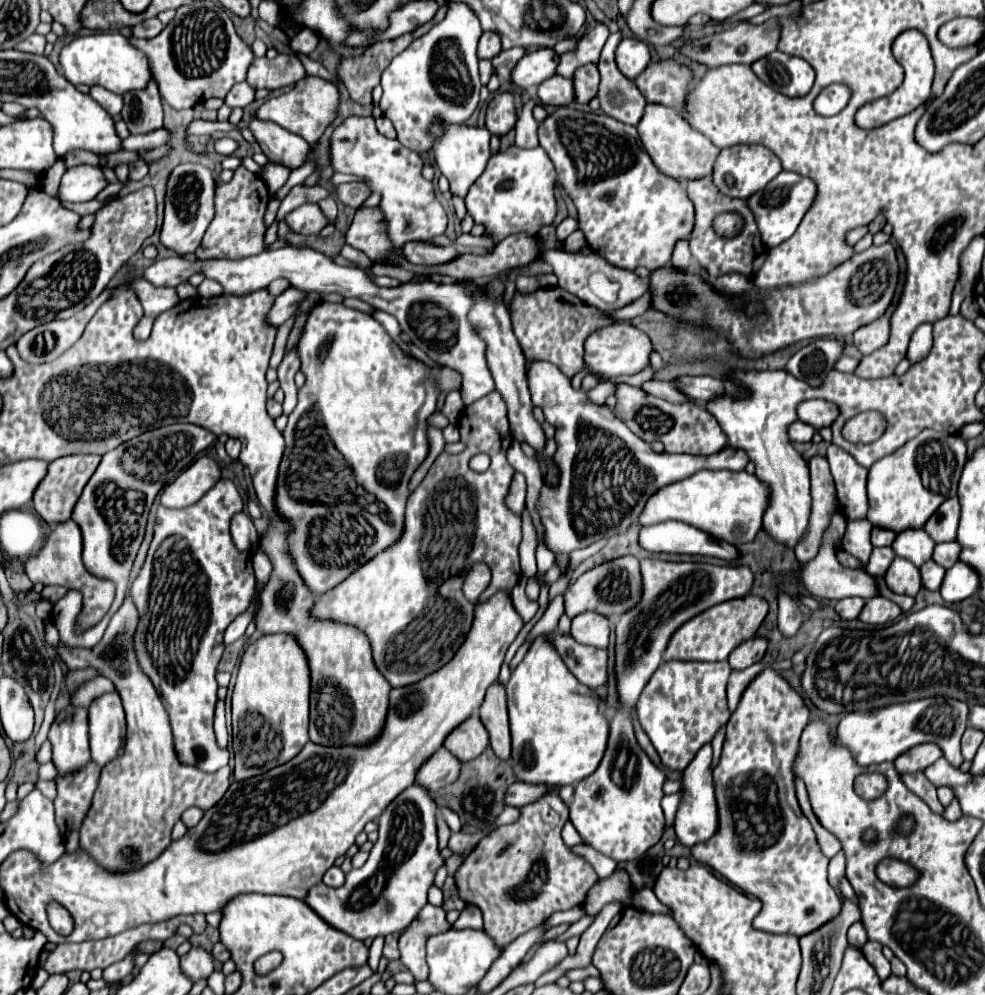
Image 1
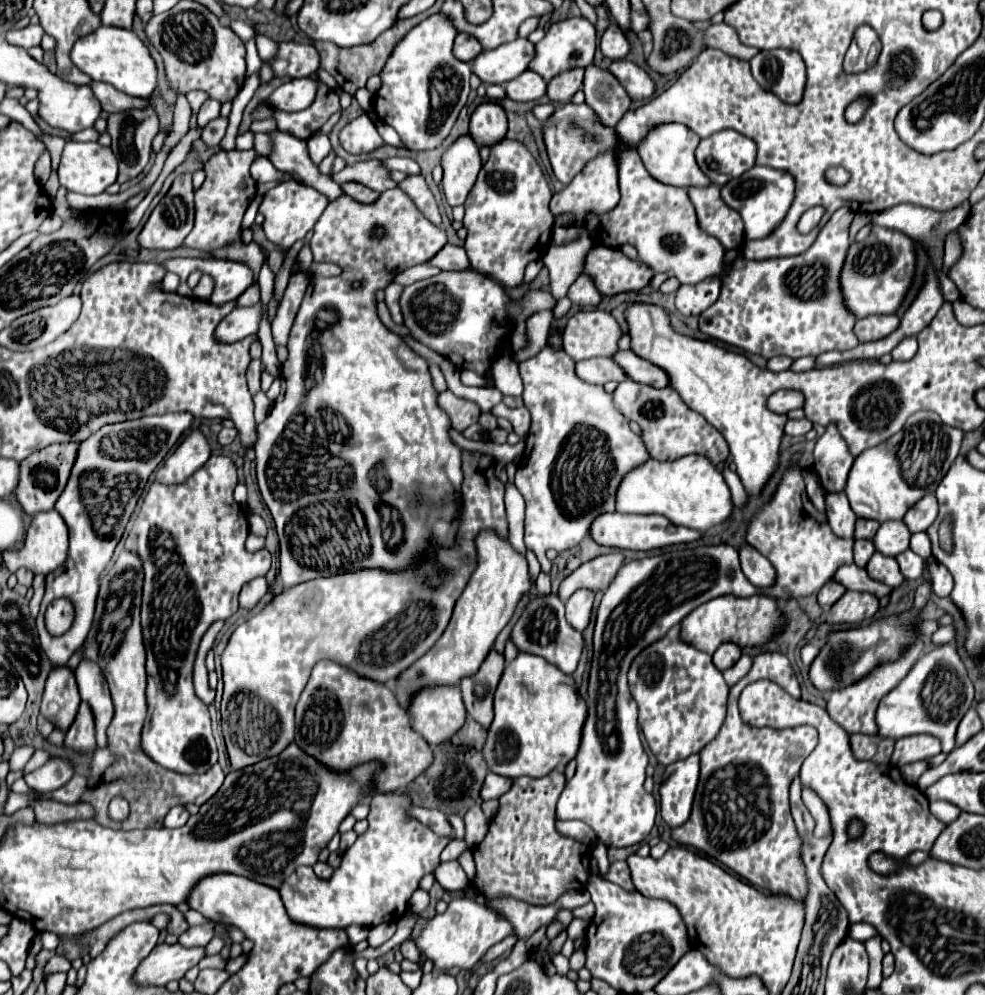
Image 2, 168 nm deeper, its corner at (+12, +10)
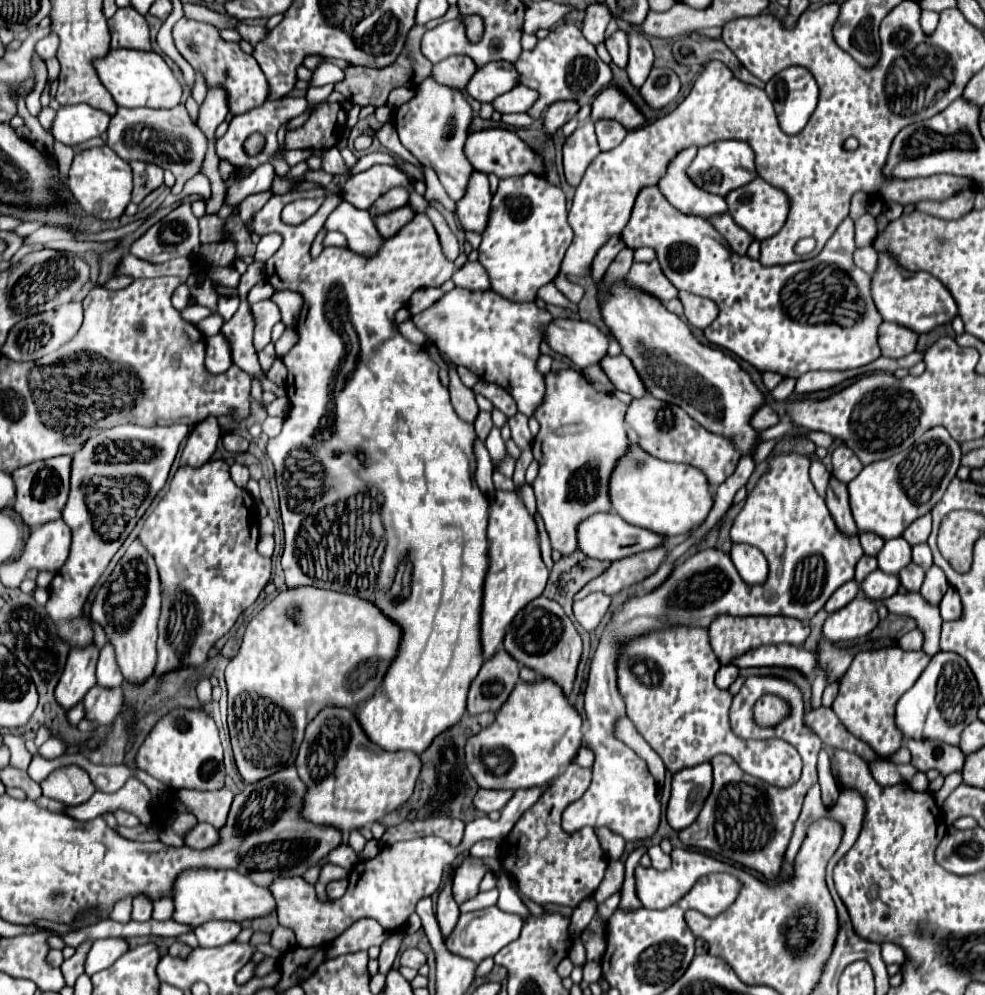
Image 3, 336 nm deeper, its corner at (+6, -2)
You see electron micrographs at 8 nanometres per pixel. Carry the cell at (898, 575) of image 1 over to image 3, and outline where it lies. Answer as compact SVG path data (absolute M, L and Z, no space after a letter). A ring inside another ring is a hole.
M874 570L862 584L860 584L860 592L876 602L876 600L884 600L890 598L894 592L898 592L900 588L900 580L894 574L884 574L882 570Z

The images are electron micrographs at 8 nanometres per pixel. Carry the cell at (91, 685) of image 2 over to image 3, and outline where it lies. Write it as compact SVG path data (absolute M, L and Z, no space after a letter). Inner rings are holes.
M106 642L104 648L100 650L96 678L98 678L98 684L104 688L116 688L124 682L122 672L118 670L118 664L114 660L114 646L110 646L110 642Z

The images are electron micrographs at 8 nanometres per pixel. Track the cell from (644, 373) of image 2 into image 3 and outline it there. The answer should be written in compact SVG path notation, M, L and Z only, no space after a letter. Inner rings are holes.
M604 356L602 362L598 362L602 366L602 372L608 374L610 382L616 386L616 390L628 392L634 398L642 398L646 394L646 388L638 376L638 372L634 370L632 362L626 356Z

